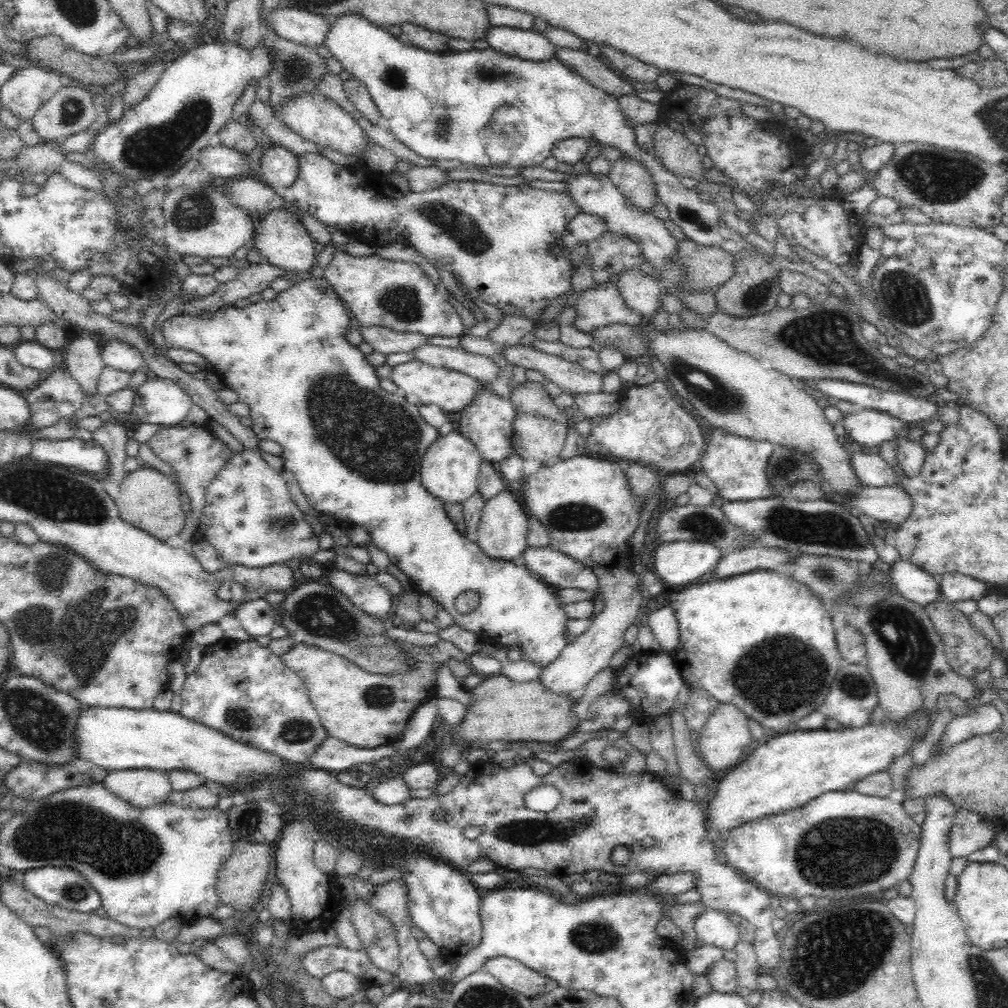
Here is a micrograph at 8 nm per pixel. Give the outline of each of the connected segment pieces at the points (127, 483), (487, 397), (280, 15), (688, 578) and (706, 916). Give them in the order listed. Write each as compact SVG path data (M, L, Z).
M142 463L136 471L128 472L119 486L120 491L114 503L116 503L120 520L154 534L154 538L162 541L168 540L170 536L178 535L184 528L186 517L180 494L171 480L157 469Z
M489 382L481 384L478 394L461 410L457 431L474 443L482 460L496 464L507 454L514 452L511 426L515 417L515 406L509 399L498 397L498 394L487 386Z
M278 8L270 14L268 21L279 37L304 47L324 46L330 32L328 18L298 8Z
M666 542L656 548L653 568L664 584L680 586L711 574L720 558L720 548L709 542Z
M706 908L698 913L693 920L693 927L698 941L705 944L716 945L722 949L734 948L739 940L736 925L723 912Z

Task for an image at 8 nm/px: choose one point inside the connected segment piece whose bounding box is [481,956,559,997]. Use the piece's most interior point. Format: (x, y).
(523, 979)

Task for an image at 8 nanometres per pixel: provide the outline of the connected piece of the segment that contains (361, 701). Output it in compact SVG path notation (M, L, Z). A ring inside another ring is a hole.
M439 640L436 646L411 646L400 641L401 648L413 650L417 662L417 670L399 676L382 676L381 674L368 674L358 668L354 663L336 654L322 650L316 646L295 644L290 646L290 650L280 657L282 663L290 670L296 672L308 689L310 702L314 705L318 716L321 718L322 725L329 731L329 736L338 738L343 742L360 748L376 748L380 745L390 745L390 742L398 740L400 732L404 732L406 722L414 709L424 700L435 696L434 692L434 668L438 664L445 664L448 658L456 658L465 661L467 655L457 648L452 642Z

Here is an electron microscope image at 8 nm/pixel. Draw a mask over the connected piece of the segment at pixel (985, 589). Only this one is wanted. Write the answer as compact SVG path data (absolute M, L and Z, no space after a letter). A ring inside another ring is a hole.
M958 573L942 575L938 584L940 584L940 598L948 603L978 601L992 591L990 584L974 581Z

